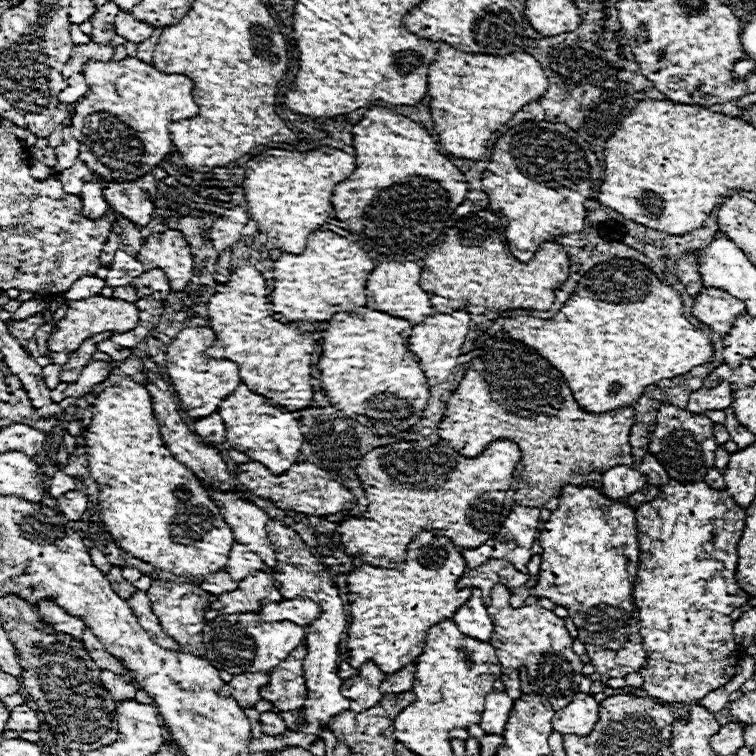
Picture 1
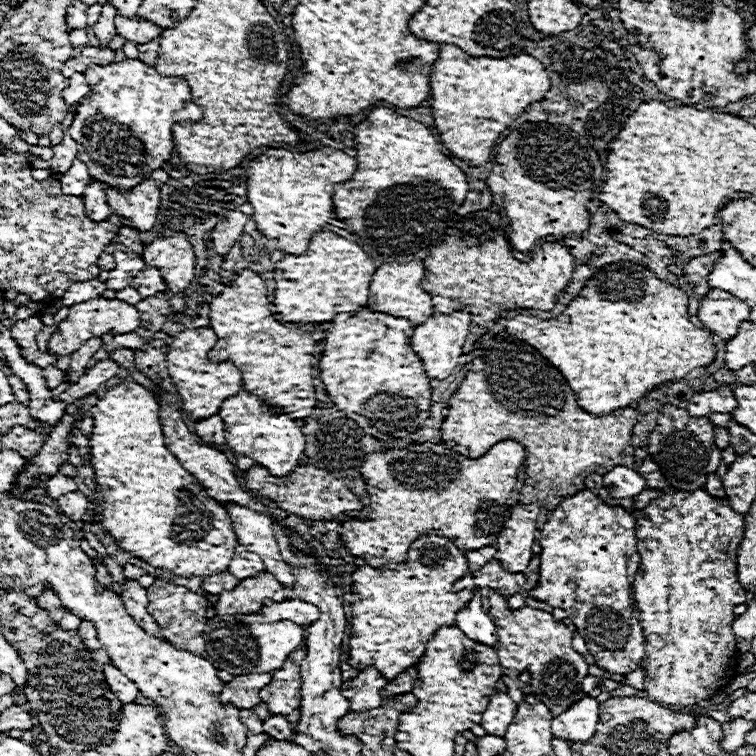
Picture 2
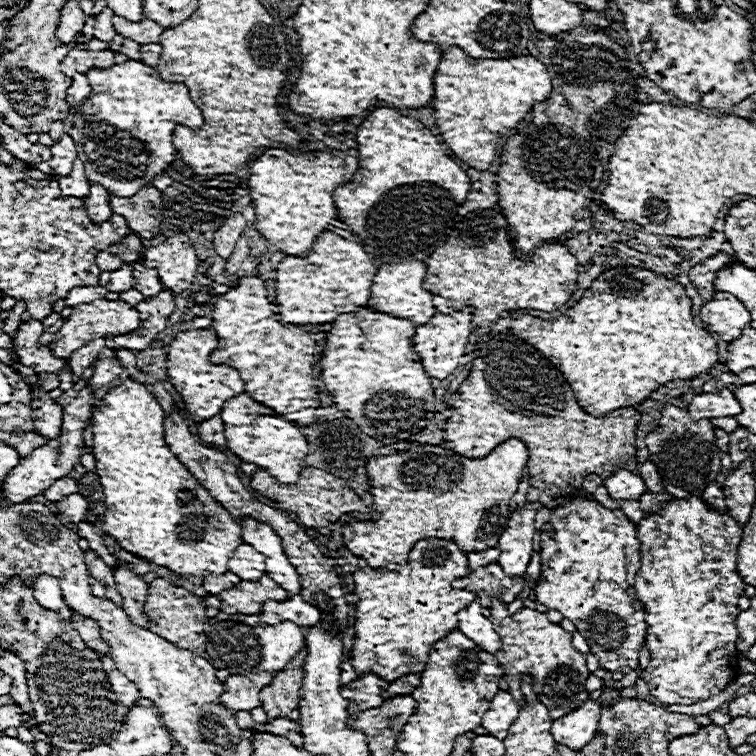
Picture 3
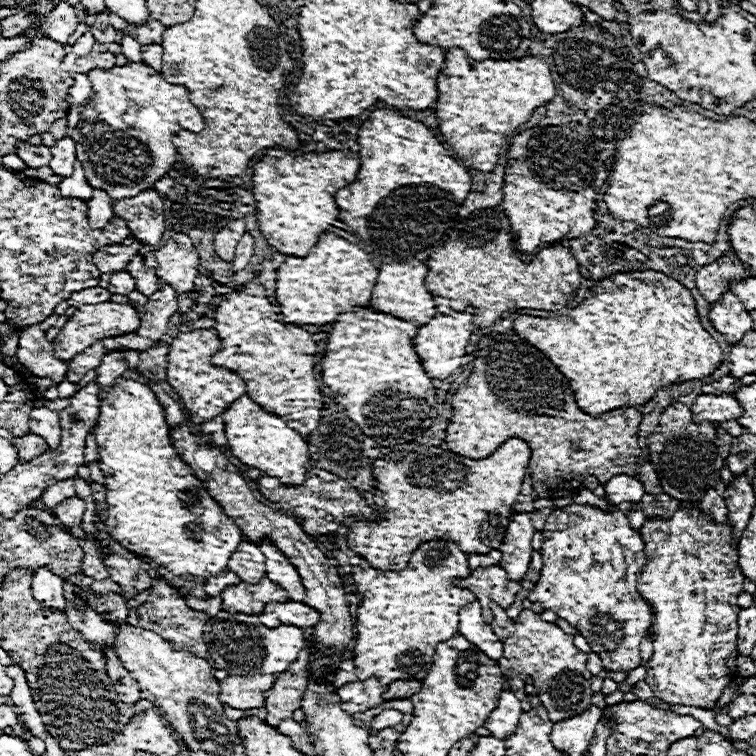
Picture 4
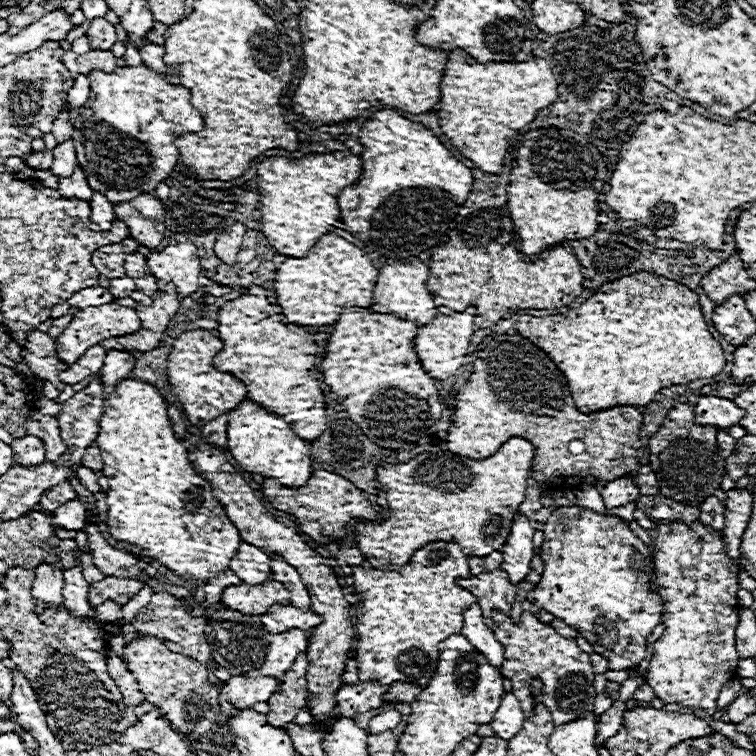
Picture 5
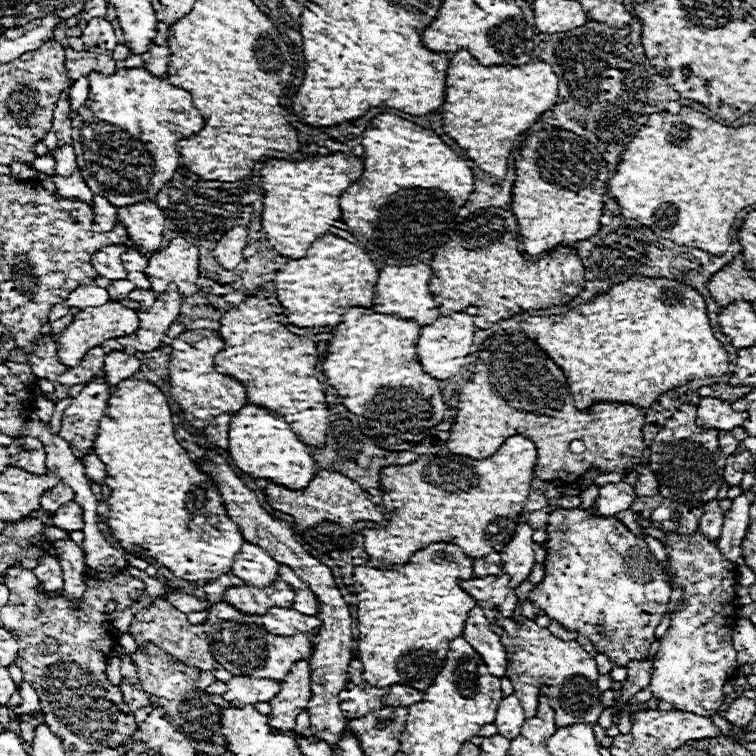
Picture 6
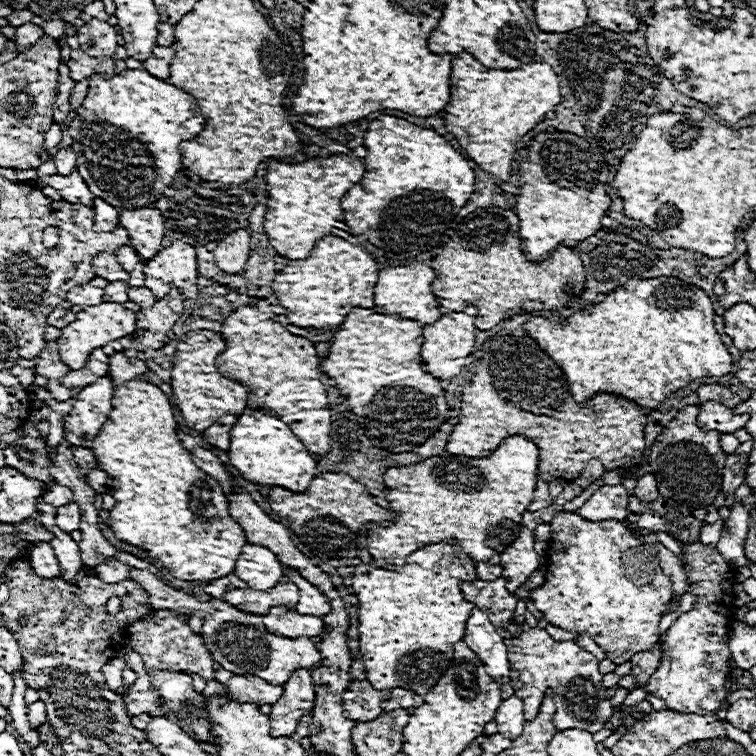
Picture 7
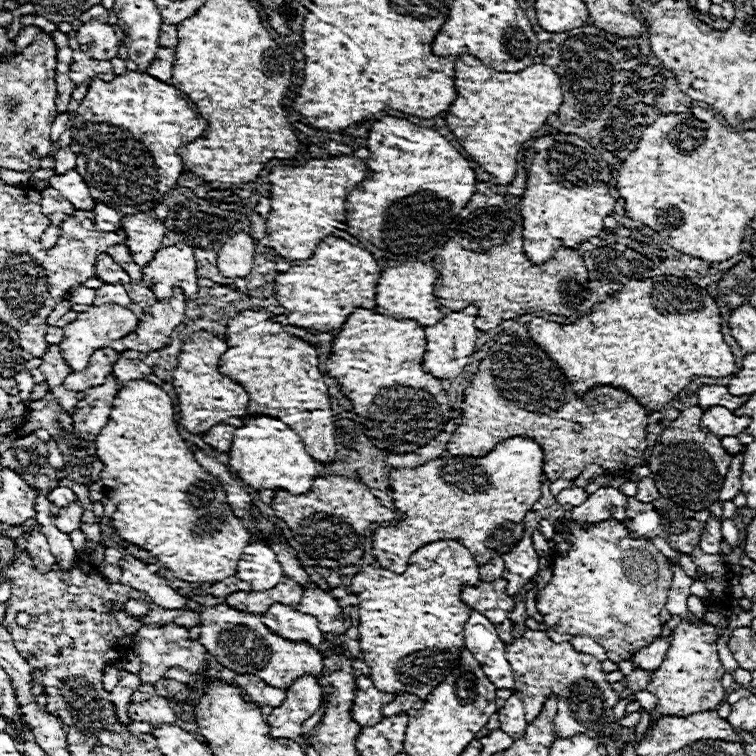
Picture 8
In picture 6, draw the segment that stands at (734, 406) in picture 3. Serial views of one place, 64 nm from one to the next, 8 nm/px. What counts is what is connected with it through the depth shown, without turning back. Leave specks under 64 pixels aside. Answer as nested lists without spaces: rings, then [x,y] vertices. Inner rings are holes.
[[[702,398],[696,408],[698,408],[696,424],[700,424],[700,428],[730,432],[732,428],[742,426],[742,422],[748,418],[746,412],[736,412],[732,404],[728,404],[726,400],[716,400],[716,398]]]

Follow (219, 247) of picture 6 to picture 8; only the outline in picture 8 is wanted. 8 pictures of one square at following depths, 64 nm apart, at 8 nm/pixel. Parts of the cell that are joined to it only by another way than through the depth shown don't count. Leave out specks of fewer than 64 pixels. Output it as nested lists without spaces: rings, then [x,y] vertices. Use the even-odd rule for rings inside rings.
[[[238,232],[234,234],[220,250],[218,250],[218,270],[226,278],[246,278],[250,274],[254,262],[256,242],[250,234]]]

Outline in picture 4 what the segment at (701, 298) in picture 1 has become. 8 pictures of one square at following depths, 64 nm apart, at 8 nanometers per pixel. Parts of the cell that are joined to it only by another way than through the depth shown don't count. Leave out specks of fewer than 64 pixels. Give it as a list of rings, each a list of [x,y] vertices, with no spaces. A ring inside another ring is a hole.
[[[732,292],[722,294],[722,300],[710,306],[708,320],[712,322],[716,332],[724,334],[728,344],[736,344],[748,330],[752,330],[752,316],[748,314],[740,298]]]

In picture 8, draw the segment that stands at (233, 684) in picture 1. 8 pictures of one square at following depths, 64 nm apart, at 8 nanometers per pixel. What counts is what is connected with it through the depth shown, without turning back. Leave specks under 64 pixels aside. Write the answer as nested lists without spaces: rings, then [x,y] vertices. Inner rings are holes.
[[[236,674],[232,684],[242,688],[242,698],[246,702],[254,702],[254,704],[264,704],[264,706],[280,706],[286,698],[286,692],[280,688],[272,688],[270,684],[266,684],[264,680],[256,678],[256,676],[244,676],[244,674]]]

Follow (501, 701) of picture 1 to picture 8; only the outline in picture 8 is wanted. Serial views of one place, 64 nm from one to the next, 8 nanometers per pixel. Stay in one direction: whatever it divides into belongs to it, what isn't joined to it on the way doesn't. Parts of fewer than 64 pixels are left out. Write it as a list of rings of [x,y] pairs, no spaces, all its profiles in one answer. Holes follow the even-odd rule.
[[[512,694],[504,706],[498,710],[498,720],[500,720],[500,730],[506,732],[510,738],[518,740],[524,736],[524,730],[526,730],[526,720],[524,720],[524,706],[522,706],[522,700]]]

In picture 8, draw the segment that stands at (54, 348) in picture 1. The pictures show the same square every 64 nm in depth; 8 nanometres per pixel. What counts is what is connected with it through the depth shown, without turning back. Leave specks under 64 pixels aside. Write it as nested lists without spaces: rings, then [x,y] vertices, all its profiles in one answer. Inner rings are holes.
[[[104,304],[104,306],[90,306],[86,312],[80,312],[78,318],[70,324],[64,326],[64,338],[60,342],[60,354],[62,358],[68,362],[68,366],[78,372],[84,370],[88,366],[88,360],[92,356],[94,350],[98,348],[106,348],[110,346],[114,340],[128,336],[130,332],[136,330],[138,326],[138,318],[134,312],[130,312],[124,306],[118,304]]]

